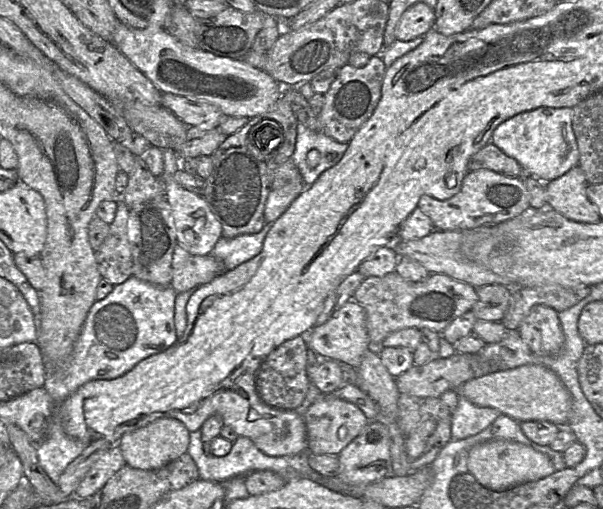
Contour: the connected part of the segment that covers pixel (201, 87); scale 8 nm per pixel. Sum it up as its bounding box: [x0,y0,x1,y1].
[112,21,283,118]

